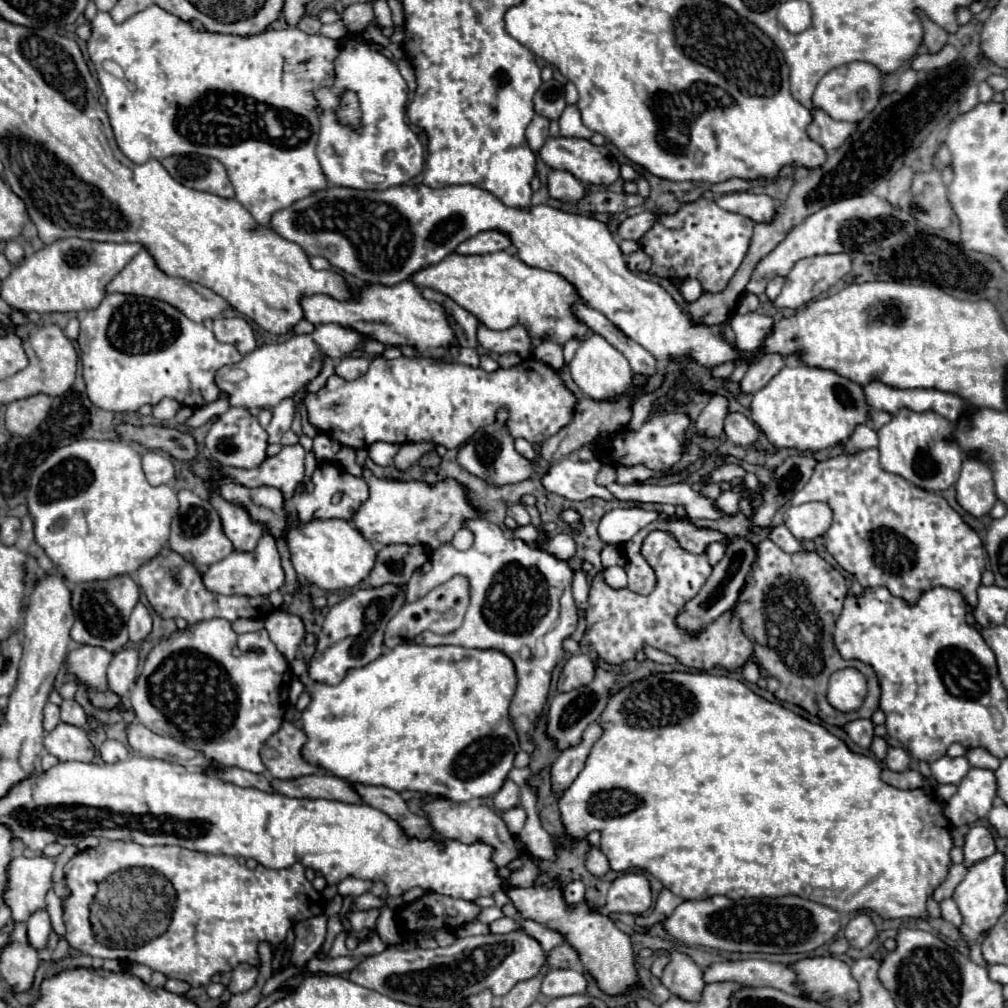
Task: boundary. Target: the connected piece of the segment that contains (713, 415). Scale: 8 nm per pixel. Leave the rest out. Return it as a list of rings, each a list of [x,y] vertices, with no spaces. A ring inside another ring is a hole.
[[[713,395],[695,423],[697,433],[701,437],[719,437],[723,433],[723,419],[727,413],[727,399],[721,395]]]

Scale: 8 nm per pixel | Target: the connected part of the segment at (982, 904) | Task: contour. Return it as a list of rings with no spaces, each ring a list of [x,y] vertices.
[[[993,853],[991,857],[979,861],[971,869],[967,869],[965,879],[957,885],[957,889],[953,893],[953,899],[961,911],[961,917],[963,917],[963,923],[957,929],[971,949],[969,957],[979,965],[985,965],[979,941],[989,933],[989,929],[995,925],[995,921],[1003,915],[1003,911],[1007,907],[1007,887],[1003,881],[1003,865],[1005,865],[1005,855]]]

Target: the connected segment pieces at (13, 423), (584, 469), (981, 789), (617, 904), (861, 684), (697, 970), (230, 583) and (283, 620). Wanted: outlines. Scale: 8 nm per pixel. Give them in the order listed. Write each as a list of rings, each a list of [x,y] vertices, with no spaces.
[[[41,393],[27,399],[13,401],[7,405],[5,425],[9,433],[27,437],[45,421],[49,409],[51,409],[51,397]]]
[[[565,457],[561,465],[553,465],[547,475],[541,477],[541,483],[547,491],[557,493],[569,501],[583,501],[589,497],[601,497],[611,501],[613,495],[595,483],[595,477],[601,469],[601,461],[579,461],[575,457]]]
[[[969,769],[957,787],[957,793],[943,803],[943,815],[951,827],[963,827],[983,819],[997,797],[995,773],[989,769]]]
[[[625,873],[611,883],[607,893],[607,911],[609,913],[645,913],[653,903],[649,881],[641,873]]]
[[[841,669],[835,671],[829,679],[829,691],[827,699],[829,703],[847,713],[861,707],[867,693],[867,679],[857,669]]]
[[[679,951],[671,953],[669,957],[671,963],[665,967],[661,983],[669,989],[673,997],[679,997],[683,1001],[699,1001],[705,987],[703,969]]]
[[[265,533],[259,539],[259,545],[255,547],[255,551],[251,551],[251,553],[233,551],[223,561],[217,561],[215,565],[209,565],[205,571],[201,571],[201,577],[203,577],[203,585],[207,585],[207,589],[211,589],[213,593],[221,593],[221,595],[257,597],[257,595],[269,595],[273,591],[277,591],[283,585],[285,575],[281,569],[281,559],[279,559],[277,547],[275,547],[275,537],[271,533]]]
[[[275,611],[265,619],[265,629],[269,631],[269,637],[275,643],[275,647],[291,663],[297,657],[299,643],[305,637],[303,621],[287,611]]]

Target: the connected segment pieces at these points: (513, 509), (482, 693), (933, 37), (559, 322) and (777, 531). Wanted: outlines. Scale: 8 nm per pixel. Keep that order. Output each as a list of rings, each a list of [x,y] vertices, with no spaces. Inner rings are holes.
[[[515,503],[515,505],[511,505],[509,507],[509,511],[507,511],[519,525],[531,525],[531,517],[529,517],[529,513],[527,513],[527,509],[523,507],[523,505],[519,505],[519,503]]]
[[[407,643],[407,645],[397,645],[395,649],[383,653],[375,661],[367,663],[365,667],[359,669],[349,669],[347,677],[339,685],[323,685],[323,683],[313,683],[307,687],[311,695],[311,703],[305,707],[301,719],[303,719],[303,731],[307,735],[307,745],[303,745],[303,759],[311,765],[319,765],[323,771],[329,771],[331,775],[345,779],[349,783],[361,783],[361,785],[381,785],[389,787],[397,793],[403,791],[415,791],[423,793],[429,797],[447,797],[449,801],[455,803],[465,803],[477,797],[489,797],[495,795],[503,781],[507,779],[507,773],[513,767],[515,755],[521,751],[517,745],[517,731],[511,725],[509,719],[509,703],[515,693],[515,667],[511,659],[495,649],[465,649],[465,647],[425,647],[417,643]]]
[[[927,17],[923,19],[923,29],[925,29],[925,39],[923,39],[925,47],[929,49],[929,53],[939,53],[939,49],[943,49],[943,45],[947,43],[947,33]]]
[[[505,251],[487,255],[451,253],[441,263],[415,273],[411,281],[417,287],[431,287],[451,297],[457,305],[475,315],[489,329],[501,331],[523,325],[529,331],[529,337],[547,337],[559,345],[565,345],[569,339],[583,341],[591,335],[591,329],[573,315],[573,307],[581,301],[575,285],[571,285],[559,273],[529,267]]]
[[[785,525],[773,527],[771,533],[769,533],[769,539],[775,545],[779,545],[785,553],[797,553],[797,551],[801,551],[801,543],[791,535],[791,531]]]

